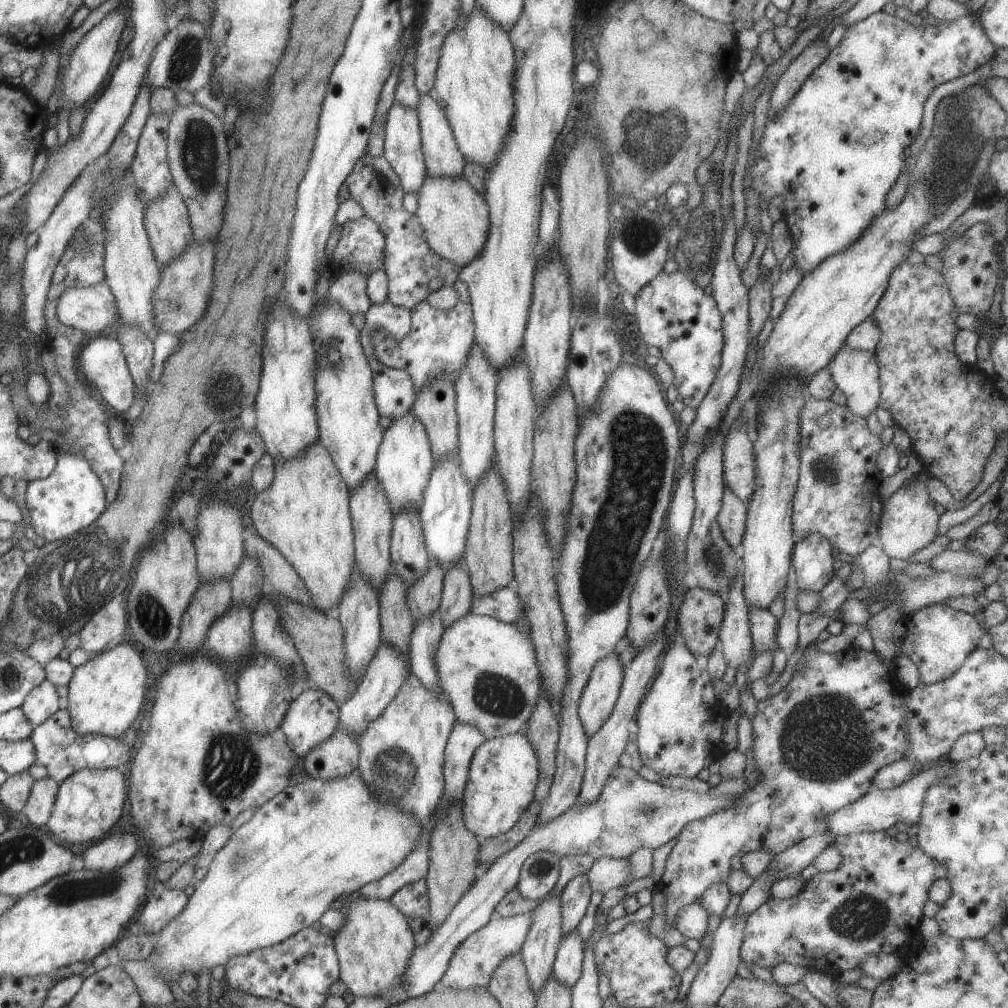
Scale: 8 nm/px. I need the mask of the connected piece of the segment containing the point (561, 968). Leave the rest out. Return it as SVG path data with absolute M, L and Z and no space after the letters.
M575 926L569 934L562 934L552 966L552 974L555 974L555 978L561 980L561 984L565 984L565 986L569 986L571 989L572 985L574 985L577 982L577 979L581 976L582 960L583 942L579 935L579 930L577 926Z

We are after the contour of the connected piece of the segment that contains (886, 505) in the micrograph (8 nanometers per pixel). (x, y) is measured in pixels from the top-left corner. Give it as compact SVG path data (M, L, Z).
M921 470L907 484L897 490L887 500L881 499L883 511L878 520L878 545L884 554L891 559L906 561L918 550L925 548L937 535L939 514L935 512L933 500L926 491L929 476Z

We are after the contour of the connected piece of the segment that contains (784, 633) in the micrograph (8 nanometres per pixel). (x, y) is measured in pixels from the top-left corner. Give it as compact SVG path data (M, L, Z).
M791 573L790 582L783 590L783 615L778 620L778 630L775 638L775 642L783 650L787 659L797 650L797 623L800 612L795 608L795 596L799 592L801 590L797 588L797 584L792 580Z

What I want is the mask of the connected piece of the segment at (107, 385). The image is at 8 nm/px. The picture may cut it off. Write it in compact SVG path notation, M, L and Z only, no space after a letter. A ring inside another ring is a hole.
M100 334L93 340L90 339L80 351L78 367L90 388L94 388L111 407L111 413L120 417L133 406L136 388L126 364L123 348L115 337L104 337Z

